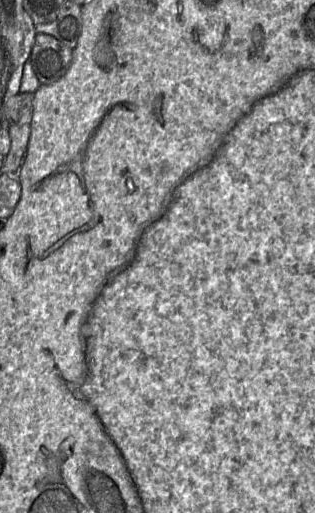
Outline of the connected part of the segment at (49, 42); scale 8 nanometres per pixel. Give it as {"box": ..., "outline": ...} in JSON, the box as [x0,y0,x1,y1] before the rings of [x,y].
{"box":[29,34,73,85],"outline":[[[36,34],[29,61],[42,85],[59,81],[68,71],[73,50],[47,34]]]}

